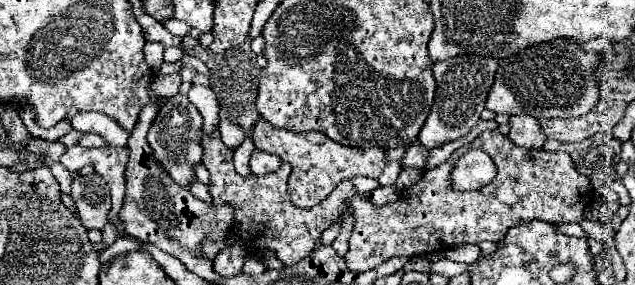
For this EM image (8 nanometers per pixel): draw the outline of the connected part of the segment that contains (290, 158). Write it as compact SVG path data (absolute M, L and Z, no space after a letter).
M257 120L257 124L251 130L251 138L255 140L255 146L263 152L277 154L283 162L289 162L293 166L291 176L289 176L289 198L295 206L299 208L311 208L325 200L337 184L343 180L351 180L355 176L369 176L369 178L379 178L387 164L385 150L381 148L371 148L371 150L359 150L359 148L349 148L341 146L337 142L327 140L321 132L305 132L297 134L285 128L275 128L273 124L265 120Z

